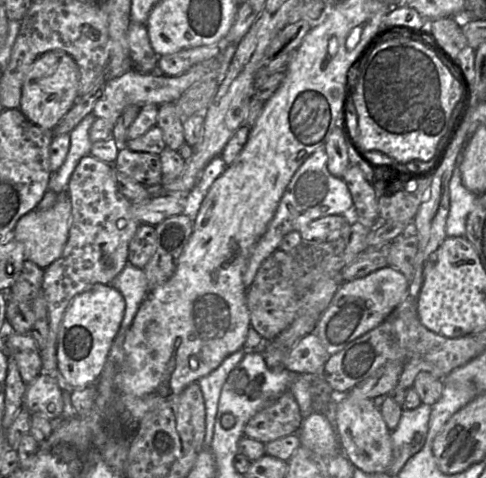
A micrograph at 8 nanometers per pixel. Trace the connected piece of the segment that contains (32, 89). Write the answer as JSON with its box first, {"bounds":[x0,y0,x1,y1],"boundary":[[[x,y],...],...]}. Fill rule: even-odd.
{"bounds":[19,50,79,130],"boundary":[[[62,50],[45,52],[24,77],[19,110],[33,124],[52,130],[77,100],[78,87],[79,68],[73,58]]]}

